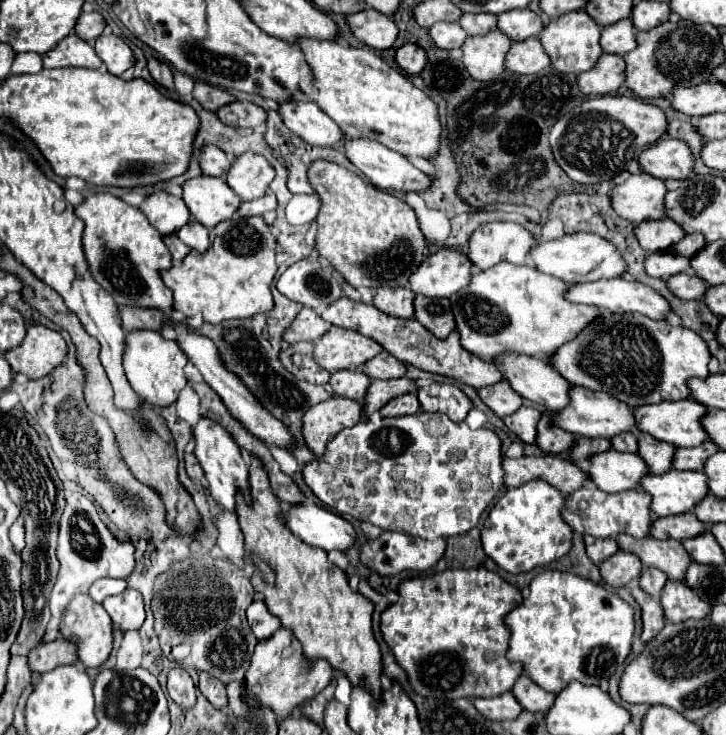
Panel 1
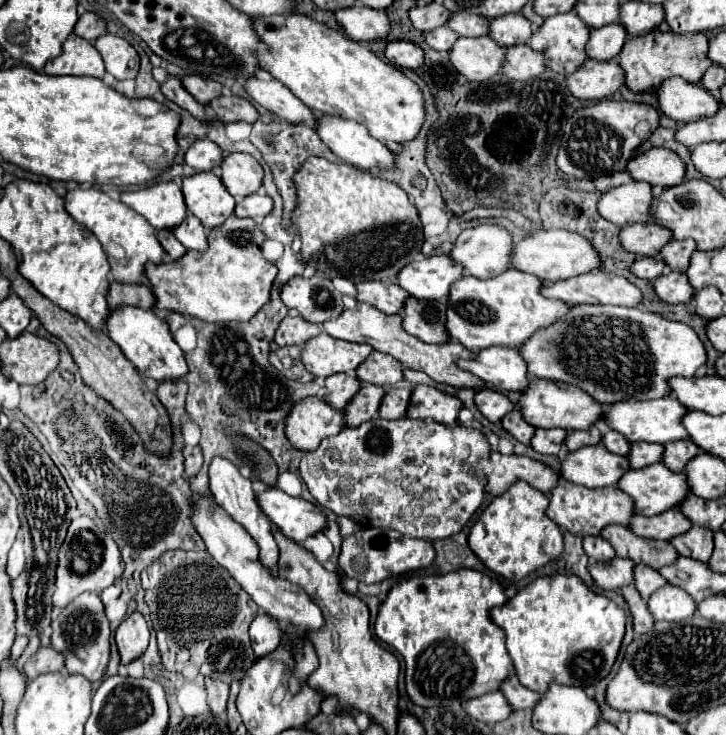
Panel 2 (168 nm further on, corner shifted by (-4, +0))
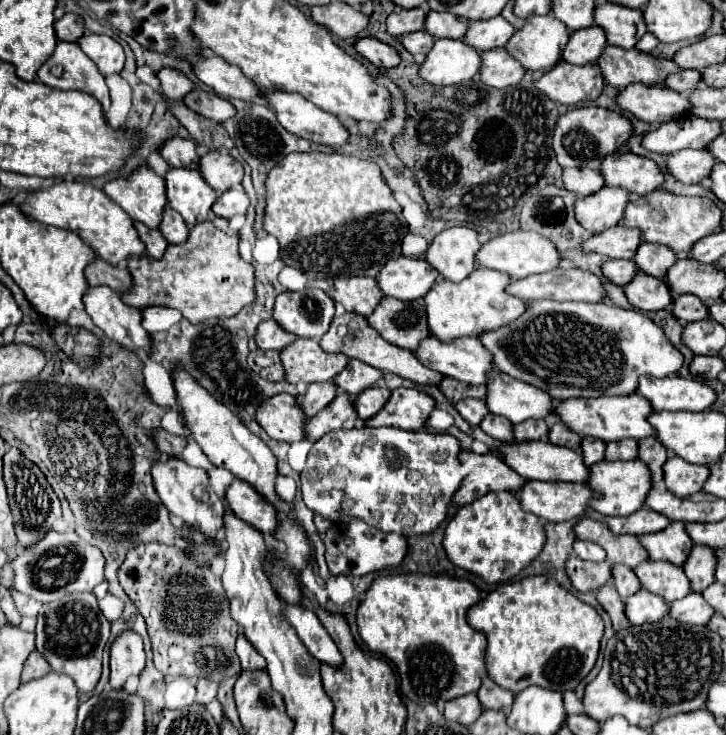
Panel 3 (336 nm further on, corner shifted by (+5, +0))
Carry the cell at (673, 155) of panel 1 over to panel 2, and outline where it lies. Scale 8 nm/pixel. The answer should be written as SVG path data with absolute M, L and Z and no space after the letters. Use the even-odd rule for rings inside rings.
M649 148L627 162L627 172L637 182L649 182L651 186L675 186L685 180L685 164L679 156L665 148Z

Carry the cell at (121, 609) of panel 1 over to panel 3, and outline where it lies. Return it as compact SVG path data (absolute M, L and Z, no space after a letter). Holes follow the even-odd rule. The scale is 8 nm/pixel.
M124 630L110 646L110 684L122 688L126 678L140 674L144 668L142 638L134 630Z

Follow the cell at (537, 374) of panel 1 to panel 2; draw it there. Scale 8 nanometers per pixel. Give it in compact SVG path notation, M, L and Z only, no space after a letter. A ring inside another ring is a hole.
M489 346L489 350L475 354L473 360L457 360L457 366L499 390L521 392L529 382L527 364L515 348Z

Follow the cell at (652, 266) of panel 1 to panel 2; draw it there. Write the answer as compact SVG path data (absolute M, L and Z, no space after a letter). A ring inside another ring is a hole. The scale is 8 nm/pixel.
M637 258L631 266L631 272L639 278L645 280L655 280L657 276L661 276L667 270L663 260L655 260L655 258Z

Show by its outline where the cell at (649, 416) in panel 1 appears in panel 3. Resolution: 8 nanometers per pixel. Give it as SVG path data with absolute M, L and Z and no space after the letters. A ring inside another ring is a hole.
M640 394L630 396L600 396L600 398L568 398L556 404L556 416L564 420L572 430L576 430L582 438L594 436L604 442L616 442L624 438L642 440L648 436L656 436L656 428L648 422L652 414L650 402Z

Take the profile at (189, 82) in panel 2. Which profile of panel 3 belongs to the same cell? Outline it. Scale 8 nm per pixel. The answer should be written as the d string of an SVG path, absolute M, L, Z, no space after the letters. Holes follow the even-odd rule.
M162 68L156 76L160 78L162 90L170 100L182 100L188 92L194 90L194 82L176 68Z

